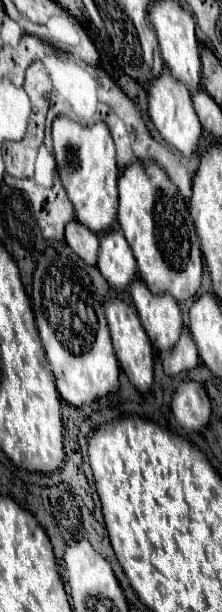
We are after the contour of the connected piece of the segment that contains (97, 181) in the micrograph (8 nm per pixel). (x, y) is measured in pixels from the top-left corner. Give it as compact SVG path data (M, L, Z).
M61 115L53 121L53 151L57 173L75 207L77 221L93 233L109 231L117 219L117 179L119 167L115 161L115 143L109 127L101 121L95 125L79 125Z

